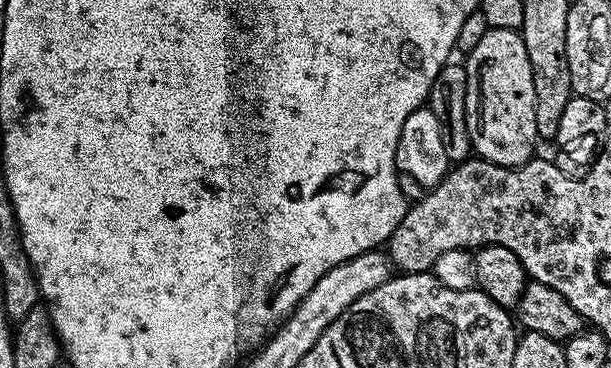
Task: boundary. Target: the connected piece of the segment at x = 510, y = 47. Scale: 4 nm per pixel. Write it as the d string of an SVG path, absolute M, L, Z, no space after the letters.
M488 28L485 36L466 54L466 127L474 154L491 164L505 168L519 167L534 158L534 143L538 142L536 119L536 90L533 89L533 71L519 31Z

